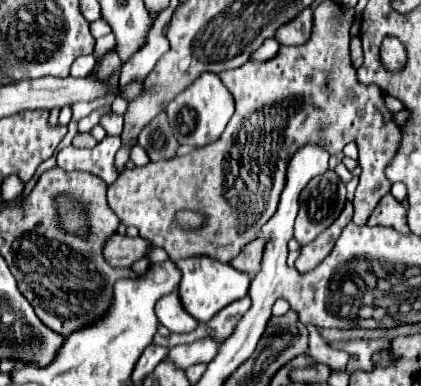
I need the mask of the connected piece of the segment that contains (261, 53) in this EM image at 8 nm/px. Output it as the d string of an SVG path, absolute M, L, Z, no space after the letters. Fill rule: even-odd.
M266 39L266 41L264 41L264 45L252 53L252 57L250 57L250 59L256 59L256 61L270 59L270 57L274 57L274 55L278 53L278 47L280 47L280 43L278 43L276 39Z

